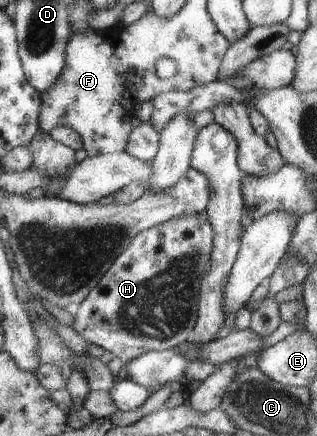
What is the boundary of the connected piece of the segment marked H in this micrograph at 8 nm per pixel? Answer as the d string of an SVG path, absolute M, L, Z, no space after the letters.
M206 212L186 214L143 231L79 305L73 330L87 344L112 352L124 363L151 351L164 351L186 344L197 326L198 300L202 293L202 280L209 272L213 241L213 226L207 220Z

